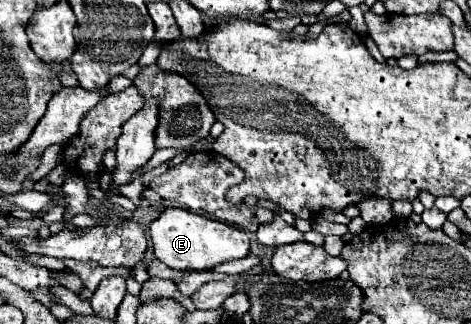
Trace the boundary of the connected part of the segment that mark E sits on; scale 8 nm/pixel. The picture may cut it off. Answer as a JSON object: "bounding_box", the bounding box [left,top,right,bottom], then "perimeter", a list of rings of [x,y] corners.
{"bounding_box":[151,209,249,271],"perimeter":[[[165,209],[161,217],[151,223],[151,241],[153,241],[155,257],[165,265],[169,265],[171,269],[179,269],[179,271],[185,269],[209,271],[221,263],[243,259],[249,253],[249,237],[245,231],[185,209]]]}

